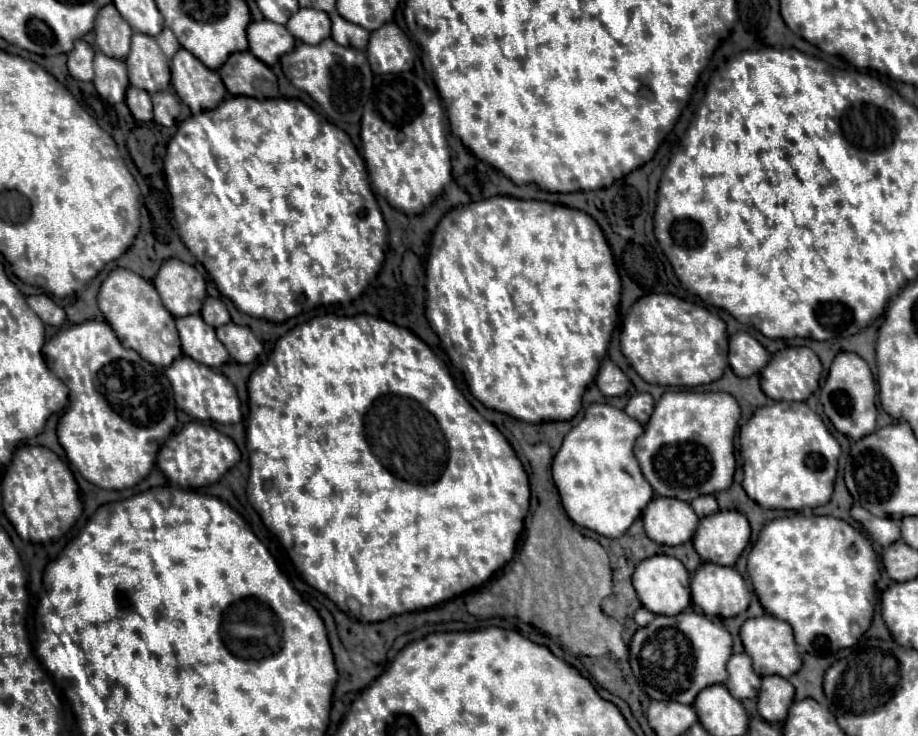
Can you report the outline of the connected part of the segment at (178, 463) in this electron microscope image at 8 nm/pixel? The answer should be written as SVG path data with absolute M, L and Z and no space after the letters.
M189 422L179 434L173 434L157 454L157 466L181 488L203 488L217 482L231 466L239 462L239 450L231 438L205 422Z

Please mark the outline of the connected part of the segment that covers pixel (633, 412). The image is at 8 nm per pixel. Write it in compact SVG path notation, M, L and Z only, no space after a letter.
M637 392L635 396L631 396L629 402L627 402L627 408L625 408L625 412L631 418L639 420L641 424L647 424L647 418L651 416L651 410L653 410L653 398L647 392Z

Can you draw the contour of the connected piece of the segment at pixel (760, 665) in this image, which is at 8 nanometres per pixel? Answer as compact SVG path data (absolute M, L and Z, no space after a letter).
M763 614L763 616L757 616L757 618L749 618L741 626L741 640L743 640L745 652L751 654L753 668L759 676L777 674L777 676L789 678L791 674L795 674L801 668L801 658L799 658L799 652L797 652L793 630L791 630L791 626L787 626L787 622L777 620L775 616Z

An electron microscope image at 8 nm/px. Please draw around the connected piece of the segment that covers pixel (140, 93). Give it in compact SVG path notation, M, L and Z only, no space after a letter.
M135 86L127 88L127 98L125 98L131 114L139 122L149 122L153 118L153 106L151 106L151 96L145 90L139 90Z

